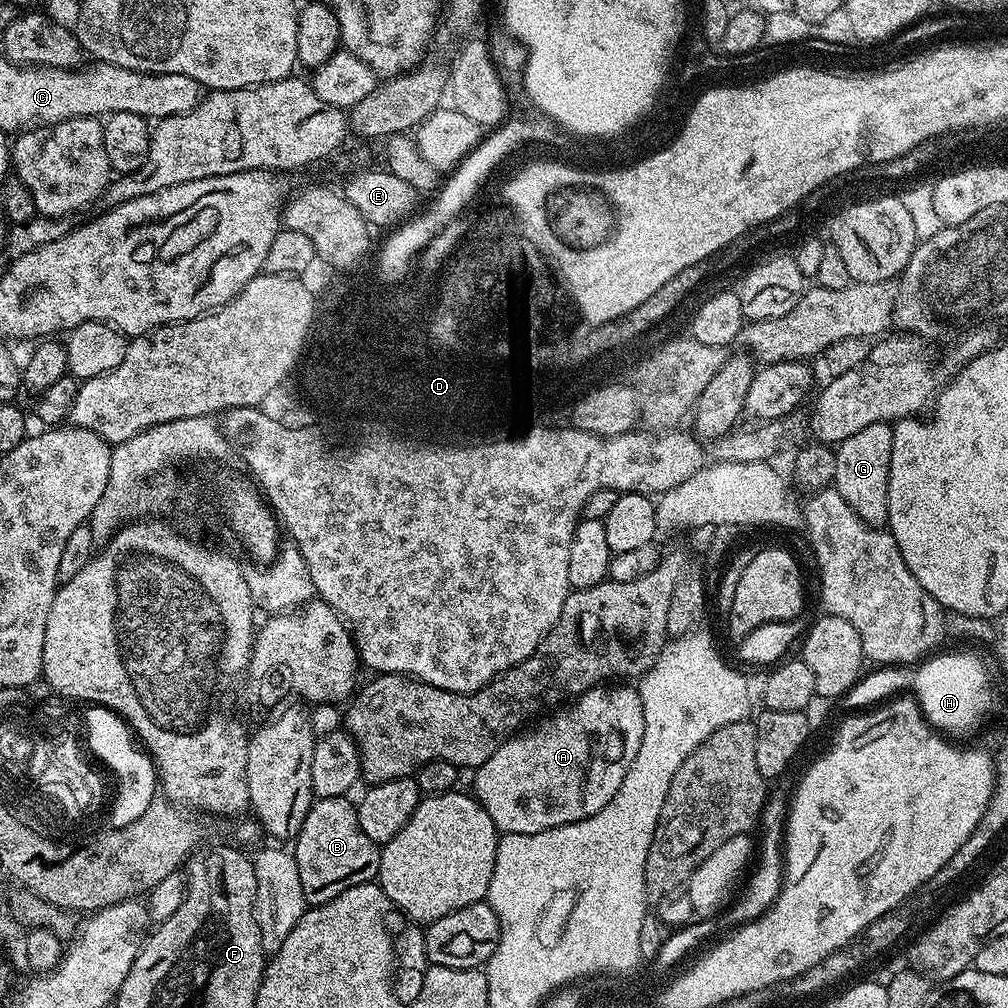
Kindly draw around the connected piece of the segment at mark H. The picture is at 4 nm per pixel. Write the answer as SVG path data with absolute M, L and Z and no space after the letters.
M948 652L931 655L915 665L882 666L867 671L842 698L848 710L866 710L875 707L878 694L891 695L892 684L910 693L920 712L936 731L957 738L970 736L987 723L984 716L990 710L990 692L986 684L987 665L970 652Z

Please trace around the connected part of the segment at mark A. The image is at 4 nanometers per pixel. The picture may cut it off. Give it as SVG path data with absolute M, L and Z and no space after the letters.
M612 686L591 688L588 692L575 697L571 703L564 706L569 706L569 708L561 707L559 709L561 712L557 716L552 716L549 720L541 719L539 722L536 722L541 722L541 724L533 723L531 726L517 732L516 735L508 737L507 742L502 746L498 746L498 750L494 750L494 754L490 754L490 758L486 758L486 762L482 762L479 768L475 769L473 776L476 777L472 780L473 789L471 788L471 791L474 793L476 801L486 810L486 814L490 814L497 833L538 834L542 830L566 826L570 822L578 822L582 818L590 818L594 814L598 814L598 810L602 810L602 806L606 806L606 802L610 802L610 798L614 798L614 794L618 794L618 786L622 786L622 778L626 778L626 770L630 770L630 762L634 762L634 754L638 754L638 746L642 746L644 715L642 714L642 698L635 687L608 687Z

